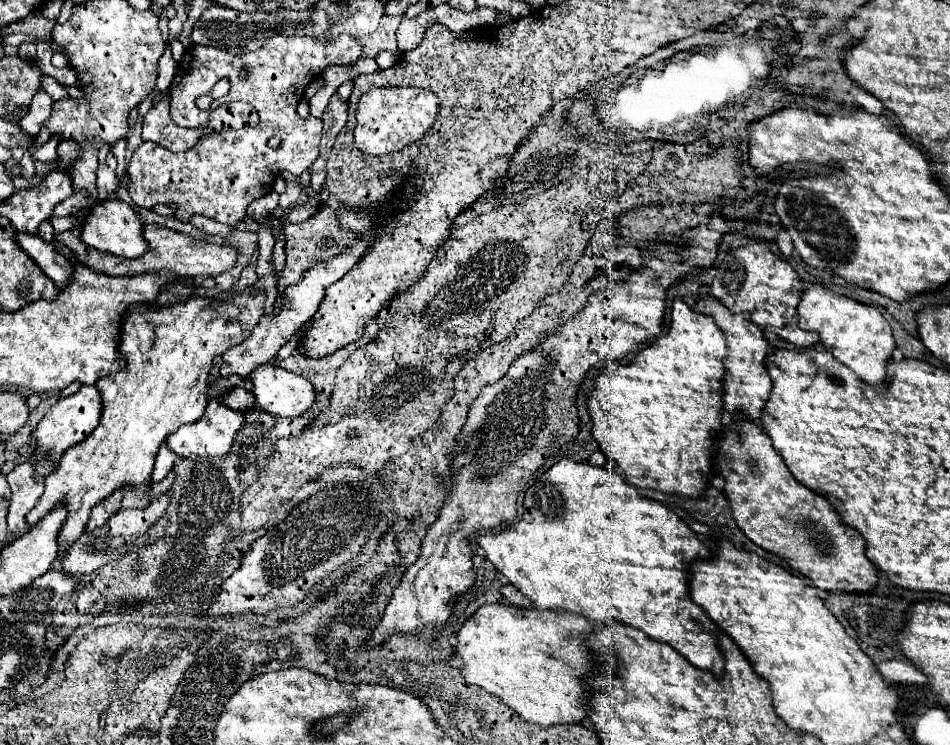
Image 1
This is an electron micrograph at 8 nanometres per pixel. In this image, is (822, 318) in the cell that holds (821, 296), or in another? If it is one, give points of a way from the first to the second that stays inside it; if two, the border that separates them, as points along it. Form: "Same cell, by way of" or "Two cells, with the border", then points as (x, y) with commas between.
Same cell, by way of (822, 307)

